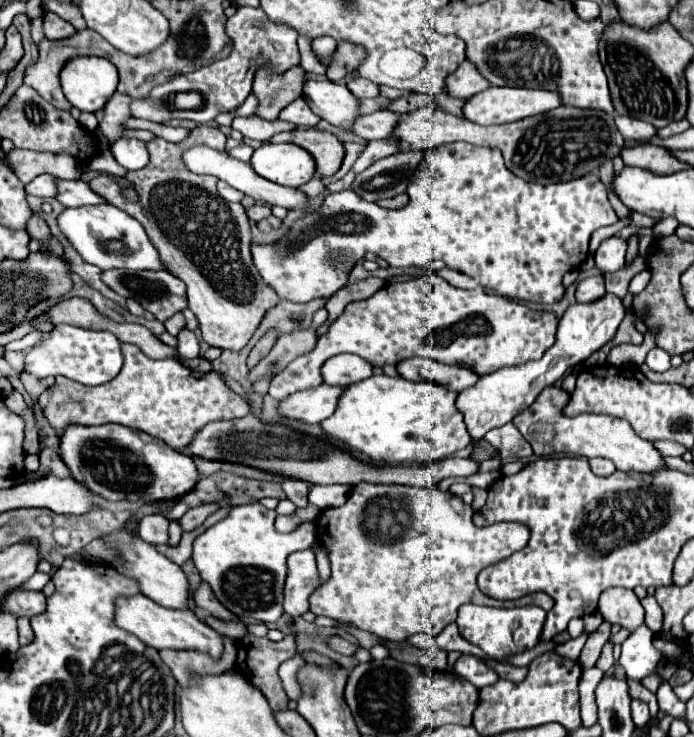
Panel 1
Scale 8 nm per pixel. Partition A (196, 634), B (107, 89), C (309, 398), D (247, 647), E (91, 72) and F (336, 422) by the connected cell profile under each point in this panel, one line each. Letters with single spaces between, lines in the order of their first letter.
A
B E
C
D
F

